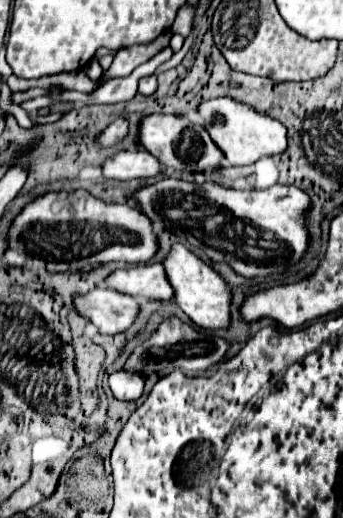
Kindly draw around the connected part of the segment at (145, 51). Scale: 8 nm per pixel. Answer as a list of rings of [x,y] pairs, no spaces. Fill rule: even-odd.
[[[166,31],[166,35],[160,35],[160,39],[156,39],[156,43],[148,43],[148,45],[136,45],[136,47],[128,47],[128,49],[120,49],[114,57],[114,63],[110,65],[108,71],[102,73],[100,77],[100,85],[104,85],[106,81],[114,79],[114,77],[128,77],[138,65],[146,63],[150,57],[154,57],[162,47],[168,45],[172,37],[172,31]]]

